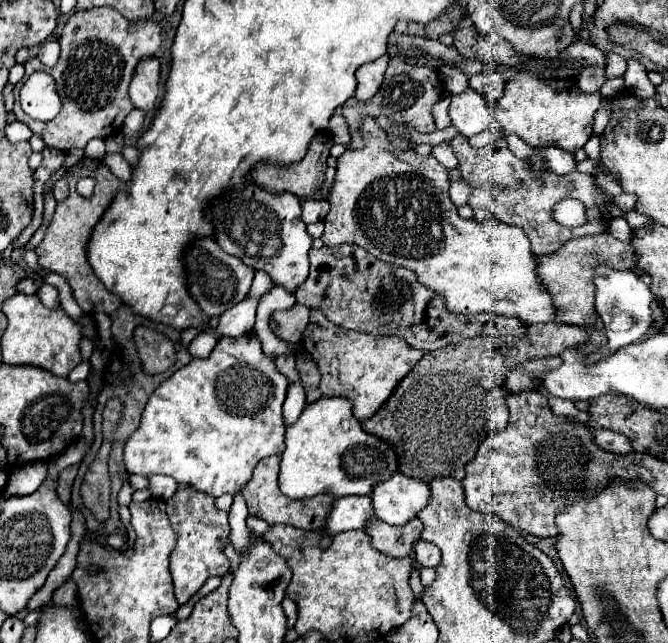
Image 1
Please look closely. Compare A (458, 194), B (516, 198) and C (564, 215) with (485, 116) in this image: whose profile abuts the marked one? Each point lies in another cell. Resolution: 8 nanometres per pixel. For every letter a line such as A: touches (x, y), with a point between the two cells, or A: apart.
A: apart
B: touches (464, 136)
C: apart

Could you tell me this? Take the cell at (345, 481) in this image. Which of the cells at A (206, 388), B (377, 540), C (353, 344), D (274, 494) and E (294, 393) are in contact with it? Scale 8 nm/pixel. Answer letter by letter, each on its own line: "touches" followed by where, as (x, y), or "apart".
A: touches (284, 442)
B: apart
C: touches (348, 400)
D: touches (296, 498)
E: touches (297, 418)

